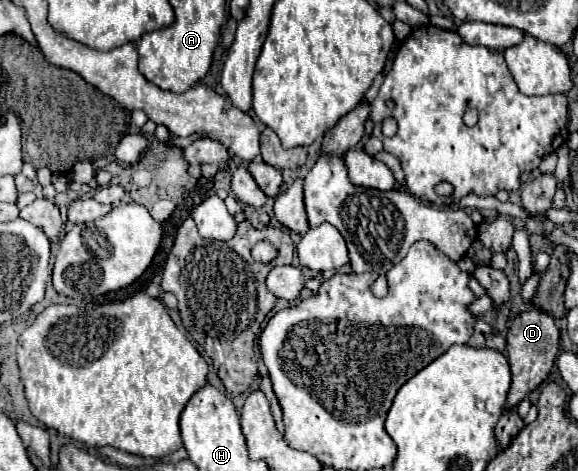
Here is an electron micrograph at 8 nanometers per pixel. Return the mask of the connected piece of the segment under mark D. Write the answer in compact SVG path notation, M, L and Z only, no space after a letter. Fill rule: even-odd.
M538 308L518 314L506 334L506 356L512 368L512 386L508 392L508 408L514 408L530 390L536 390L540 382L550 374L560 348L560 330L554 318Z

